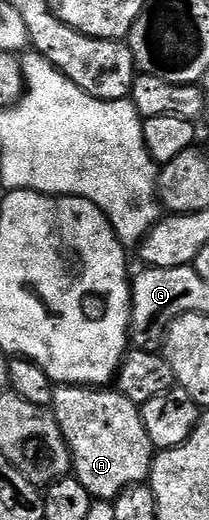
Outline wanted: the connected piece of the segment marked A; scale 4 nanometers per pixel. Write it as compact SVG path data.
M57 385L53 389L51 410L73 458L72 474L94 500L116 500L129 487L144 484L148 480L155 449L151 445L151 437L147 437L147 429L143 429L140 406L123 397L120 391L84 385Z

